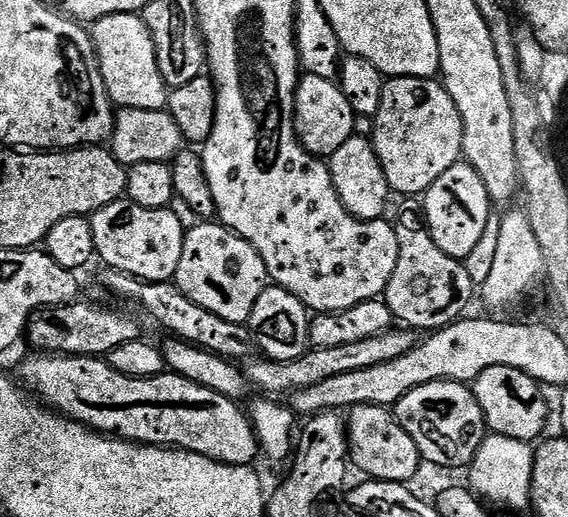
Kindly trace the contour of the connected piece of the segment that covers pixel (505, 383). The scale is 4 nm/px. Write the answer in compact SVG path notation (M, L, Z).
M490 366L490 370L482 370L482 374L478 374L471 390L478 398L478 406L482 406L489 433L529 442L539 441L545 435L548 400L544 397L545 389L540 381L530 378L530 374L514 370L514 366Z

